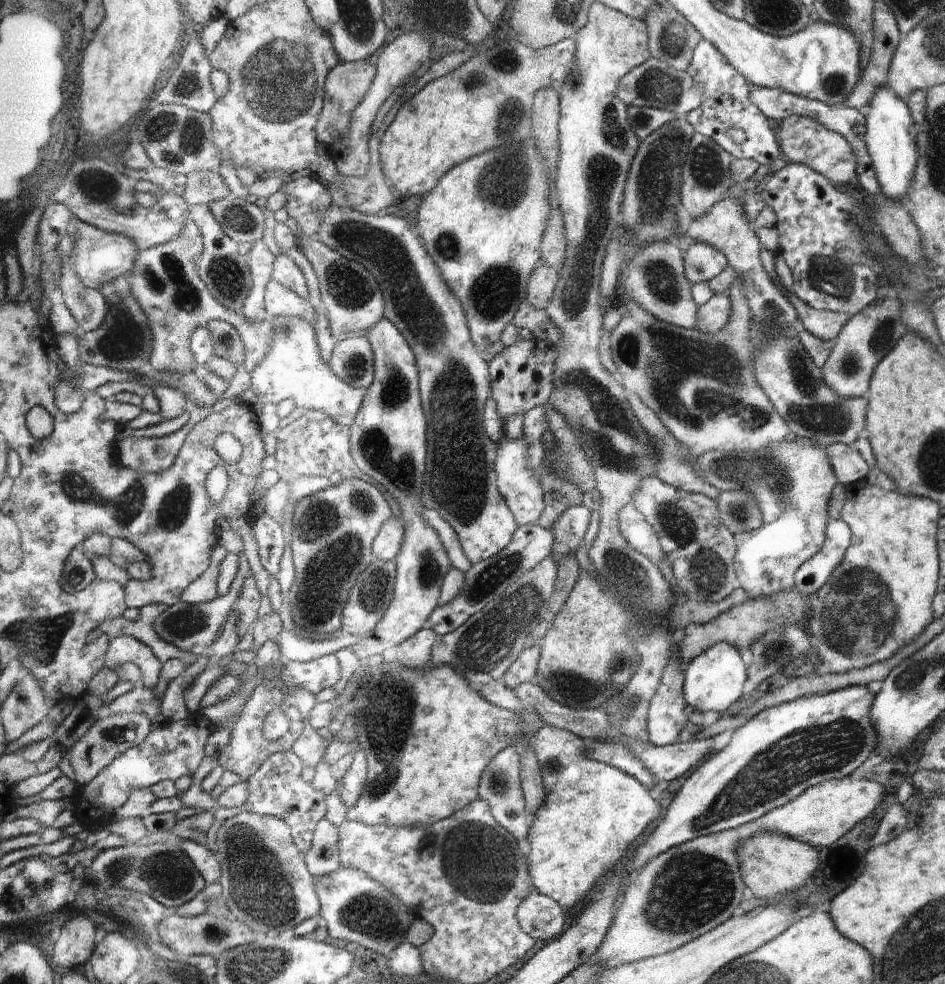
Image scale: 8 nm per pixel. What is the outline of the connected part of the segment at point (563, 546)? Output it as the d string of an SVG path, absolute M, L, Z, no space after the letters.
M583 506L566 509L555 525L556 544L553 546L554 560L561 560L568 553L576 553L583 543L584 533L588 528L591 512Z

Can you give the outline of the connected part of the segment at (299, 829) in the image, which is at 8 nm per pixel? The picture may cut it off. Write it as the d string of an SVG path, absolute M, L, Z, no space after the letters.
M291 750L270 755L260 770L247 779L250 794L244 804L244 810L258 814L272 814L286 820L286 824L290 824L292 828L294 840L298 840L298 848L302 848L302 852L305 853L310 850L315 826L325 817L327 808L325 794L302 779L303 766L298 755Z

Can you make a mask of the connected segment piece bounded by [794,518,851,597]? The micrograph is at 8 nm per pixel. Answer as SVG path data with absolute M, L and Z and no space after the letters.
M829 519L823 547L795 572L795 586L805 597L820 590L828 576L842 562L851 543L851 530L846 521Z

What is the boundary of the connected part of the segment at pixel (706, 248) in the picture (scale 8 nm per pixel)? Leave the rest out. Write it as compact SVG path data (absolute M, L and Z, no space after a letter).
M690 242L685 254L686 276L691 283L709 281L728 266L728 257L706 243Z

